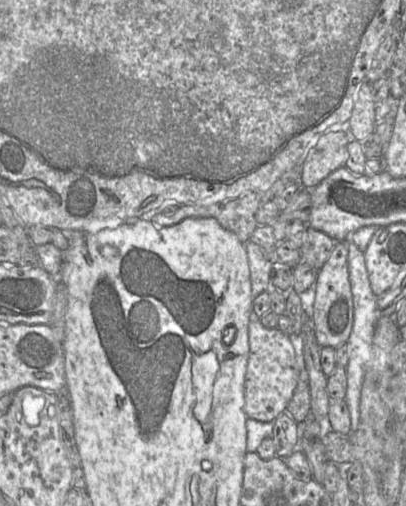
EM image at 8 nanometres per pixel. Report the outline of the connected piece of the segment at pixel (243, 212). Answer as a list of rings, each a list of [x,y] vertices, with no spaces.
[[[294,168],[283,174],[269,188],[266,188],[264,190],[247,193],[234,200],[223,201],[211,205],[183,205],[173,216],[166,216],[163,213],[156,214],[153,217],[152,222],[156,225],[172,226],[180,223],[187,218],[211,217],[215,218],[223,228],[236,234],[241,242],[247,243],[250,242],[251,235],[258,226],[256,222],[256,212],[258,207],[267,200],[271,200],[275,195],[283,191],[288,185],[294,183],[299,184],[299,174],[300,168]]]

